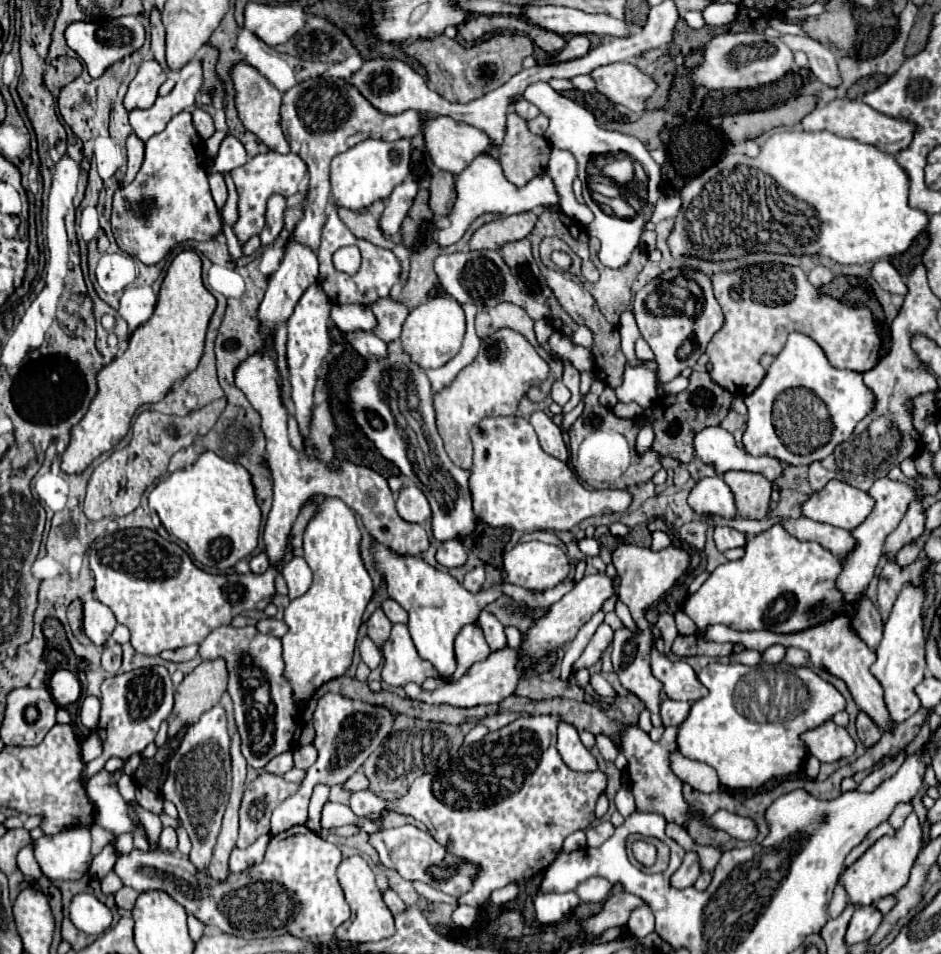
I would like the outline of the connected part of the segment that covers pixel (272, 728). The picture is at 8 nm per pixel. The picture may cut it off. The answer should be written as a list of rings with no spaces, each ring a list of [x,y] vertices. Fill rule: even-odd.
[[[220,626],[212,630],[200,644],[200,656],[202,660],[216,660],[218,656],[222,656],[228,664],[230,674],[228,692],[234,700],[236,726],[242,736],[242,754],[248,760],[248,764],[256,770],[262,770],[274,756],[288,752],[296,730],[294,724],[296,706],[288,678],[284,676],[280,638],[260,634],[256,626],[244,626],[244,628]],[[244,656],[252,660],[254,672],[248,672],[246,668],[240,666]]]

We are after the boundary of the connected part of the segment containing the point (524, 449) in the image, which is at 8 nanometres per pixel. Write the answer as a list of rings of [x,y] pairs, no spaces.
[[[498,416],[498,418],[482,418],[472,428],[472,444],[474,444],[474,464],[470,470],[470,492],[474,500],[474,514],[478,520],[492,528],[508,526],[520,532],[534,530],[570,530],[590,516],[602,516],[612,512],[624,512],[632,504],[632,494],[628,490],[586,490],[574,472],[570,472],[568,464],[546,454],[536,438],[532,424],[520,416]]]

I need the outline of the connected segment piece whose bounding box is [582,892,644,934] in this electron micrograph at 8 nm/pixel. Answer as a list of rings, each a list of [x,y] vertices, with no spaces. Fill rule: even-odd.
[[[620,892],[616,896],[610,896],[602,910],[596,916],[590,916],[584,924],[582,924],[582,934],[602,934],[608,928],[622,928],[626,926],[632,910],[636,910],[638,906],[644,906],[642,898],[628,894],[628,892]]]

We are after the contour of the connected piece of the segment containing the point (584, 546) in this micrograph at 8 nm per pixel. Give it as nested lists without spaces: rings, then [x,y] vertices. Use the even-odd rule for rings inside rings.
[[[584,538],[578,542],[578,546],[586,556],[598,556],[600,554],[600,542],[596,538]]]

